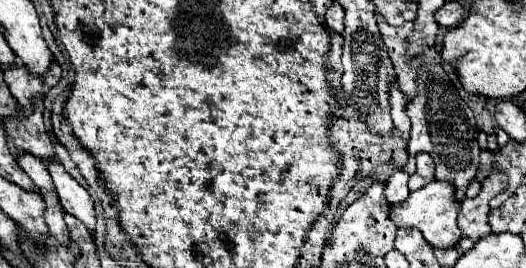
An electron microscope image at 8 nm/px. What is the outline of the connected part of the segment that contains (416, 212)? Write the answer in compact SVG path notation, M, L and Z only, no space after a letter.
M431 182L423 186L421 190L415 190L409 194L409 198L401 204L391 206L391 220L395 226L411 226L423 232L423 238L433 246L433 248L455 248L459 240L463 238L459 226L457 226L457 214L461 210L461 202L457 202L455 188L449 182Z

